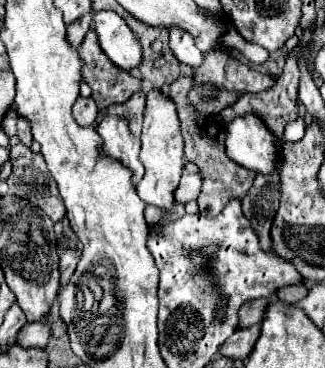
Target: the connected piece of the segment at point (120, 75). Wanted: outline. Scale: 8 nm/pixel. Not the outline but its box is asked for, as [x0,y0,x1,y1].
[79,30,141,110]

